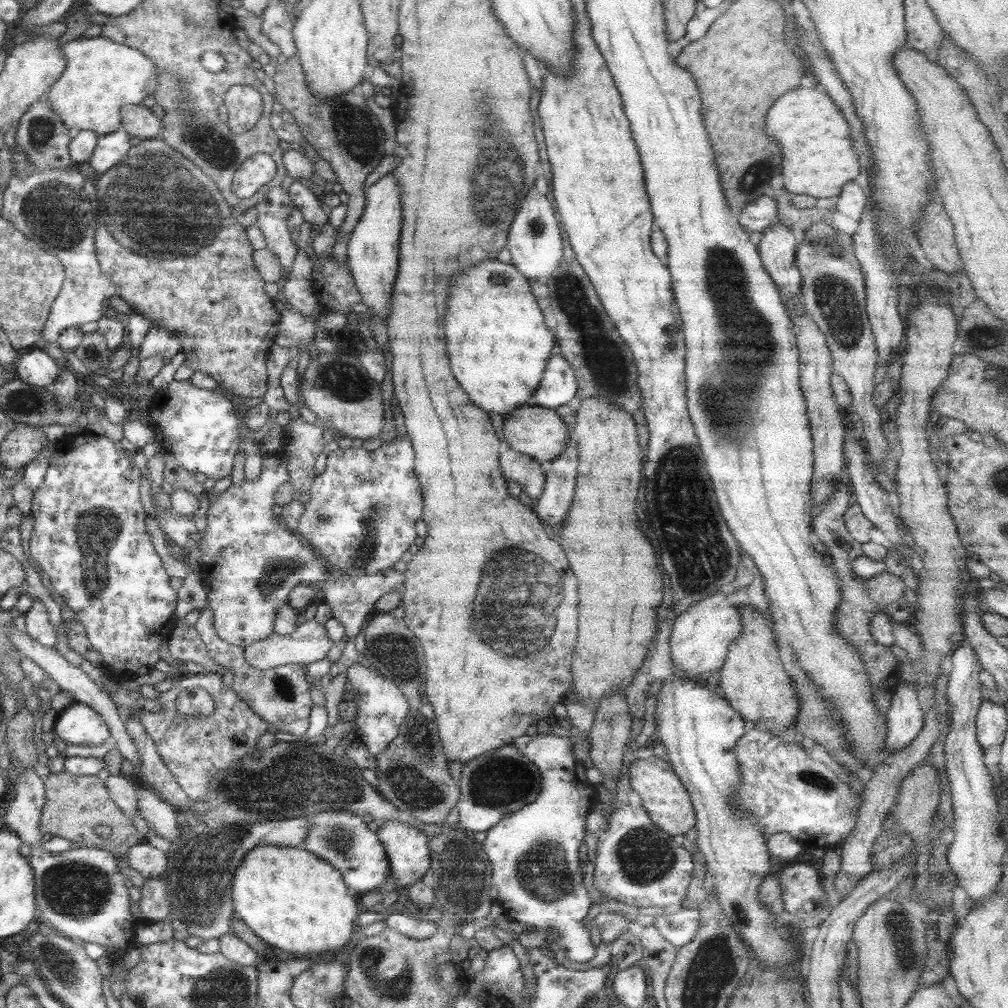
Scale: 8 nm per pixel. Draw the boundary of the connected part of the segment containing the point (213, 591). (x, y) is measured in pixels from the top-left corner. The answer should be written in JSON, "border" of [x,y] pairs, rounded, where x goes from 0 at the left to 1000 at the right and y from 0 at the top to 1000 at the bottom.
{"border":[[[270,451],[261,455],[260,467],[258,473],[252,477],[240,477],[236,481],[228,481],[226,485],[218,490],[213,498],[207,500],[205,507],[205,521],[198,527],[198,536],[192,538],[195,525],[188,514],[183,514],[181,511],[168,505],[157,505],[155,497],[152,500],[155,505],[155,514],[161,528],[167,531],[167,534],[175,541],[188,549],[192,546],[198,546],[198,556],[200,564],[200,573],[203,584],[205,585],[205,600],[211,607],[211,618],[215,630],[232,641],[243,643],[250,637],[262,635],[272,628],[272,615],[276,603],[286,599],[286,589],[296,580],[312,581],[320,595],[329,604],[329,611],[336,615],[342,623],[343,641],[335,655],[328,659],[326,669],[329,674],[344,665],[357,655],[357,647],[353,644],[353,631],[360,625],[363,617],[368,612],[368,606],[372,597],[381,589],[391,585],[398,585],[401,579],[401,569],[387,563],[384,566],[375,566],[373,569],[359,570],[356,572],[345,572],[336,570],[335,573],[329,572],[328,564],[317,551],[312,549],[310,545],[299,536],[294,528],[288,527],[282,523],[282,519],[270,507],[274,502],[272,490],[274,484],[286,479],[286,459],[284,455],[276,451]]]}

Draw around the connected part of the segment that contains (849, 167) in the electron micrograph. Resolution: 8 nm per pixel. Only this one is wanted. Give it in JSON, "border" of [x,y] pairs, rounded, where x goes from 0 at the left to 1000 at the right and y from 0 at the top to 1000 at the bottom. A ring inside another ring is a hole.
{"border":[[[794,85],[778,93],[764,107],[760,125],[760,132],[774,141],[776,175],[782,191],[811,197],[830,195],[835,185],[847,181],[854,171],[841,120],[833,106],[813,87]]]}

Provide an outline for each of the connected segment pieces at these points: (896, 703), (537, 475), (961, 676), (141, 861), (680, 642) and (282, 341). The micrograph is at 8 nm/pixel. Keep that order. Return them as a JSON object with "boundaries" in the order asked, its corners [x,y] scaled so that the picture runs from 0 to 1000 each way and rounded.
{"boundaries":[[[[895,676],[889,681],[885,696],[879,706],[879,730],[877,747],[887,748],[903,739],[917,720],[917,706],[911,695],[911,683]]],[[[500,443],[496,448],[495,463],[498,472],[503,477],[510,476],[510,478],[514,478],[526,494],[536,493],[540,486],[541,468],[537,466],[536,461],[537,459],[530,456],[527,452],[524,452],[524,450],[518,450],[506,444]]],[[[956,635],[942,649],[941,670],[938,685],[940,693],[941,724],[936,735],[938,752],[938,772],[944,789],[946,805],[946,831],[939,845],[939,856],[949,869],[950,879],[956,880],[964,895],[978,892],[989,885],[995,869],[994,849],[998,845],[998,834],[992,824],[994,810],[988,791],[988,776],[975,755],[975,744],[969,736],[967,710],[975,696],[972,679],[972,656],[968,646]]],[[[147,835],[129,839],[125,849],[127,859],[139,865],[144,872],[158,872],[167,861],[168,847]]],[[[722,583],[718,588],[708,588],[699,594],[686,598],[680,606],[668,613],[663,640],[665,640],[665,654],[667,654],[667,660],[669,660],[669,668],[672,671],[696,674],[718,659],[724,639],[736,629],[736,612],[734,612],[734,606],[732,606],[733,595],[722,596],[722,590],[725,587],[728,586]]],[[[284,305],[279,310],[276,332],[271,341],[280,344],[307,343],[313,335],[315,321],[308,313]]]]}

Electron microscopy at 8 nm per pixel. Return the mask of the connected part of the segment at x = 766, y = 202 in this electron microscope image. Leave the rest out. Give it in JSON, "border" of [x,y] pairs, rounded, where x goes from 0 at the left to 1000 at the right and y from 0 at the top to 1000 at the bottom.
{"border":[[[761,193],[750,195],[750,198],[742,201],[732,210],[731,215],[742,232],[758,230],[760,226],[772,221],[771,199]]]}

